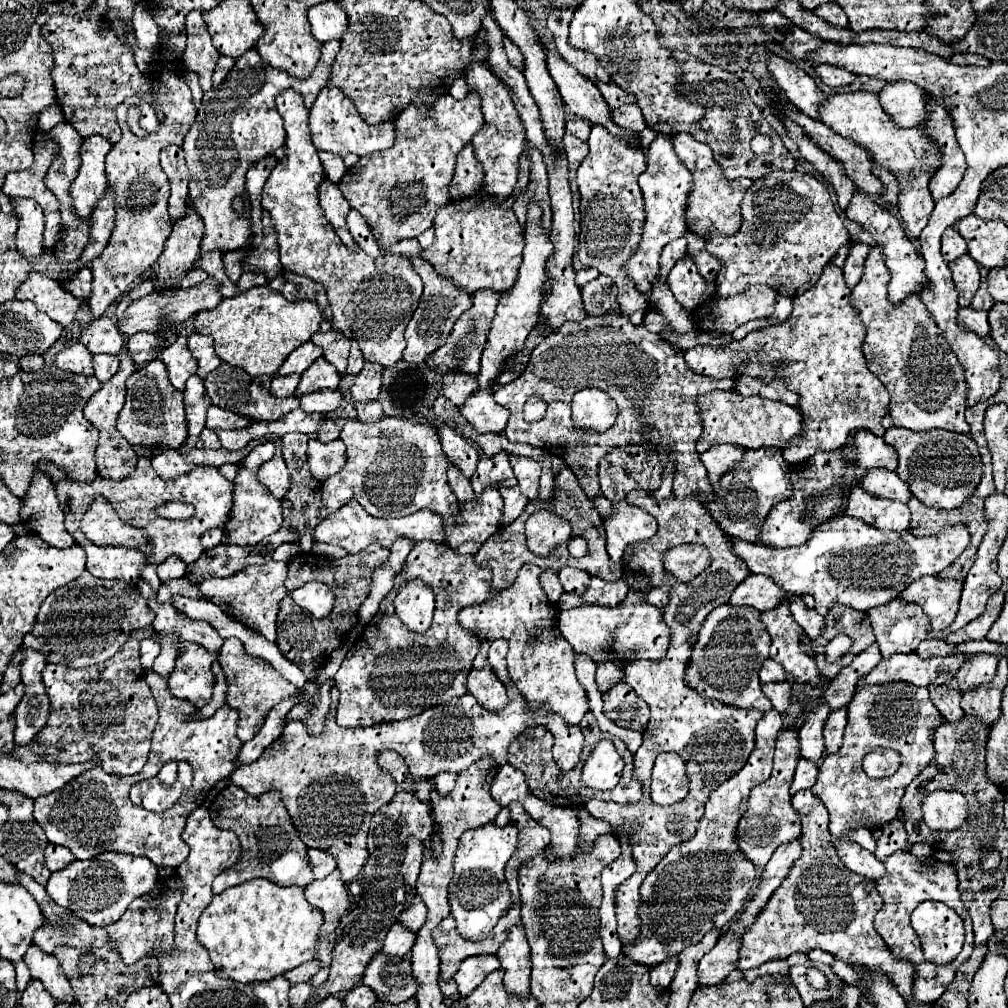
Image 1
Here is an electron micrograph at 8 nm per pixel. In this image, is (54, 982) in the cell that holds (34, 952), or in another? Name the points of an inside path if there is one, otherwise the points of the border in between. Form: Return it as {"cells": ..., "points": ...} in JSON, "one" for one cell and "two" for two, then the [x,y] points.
{"cells":"one","points":[[44,969]]}

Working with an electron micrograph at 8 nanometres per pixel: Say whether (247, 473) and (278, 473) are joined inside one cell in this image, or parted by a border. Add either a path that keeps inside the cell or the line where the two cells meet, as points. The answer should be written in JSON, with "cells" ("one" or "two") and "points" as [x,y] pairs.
{"cells":"two","points":[[274,454],[272,459],[269,459],[257,471],[257,477],[261,485],[265,486],[265,489],[270,493]]}

